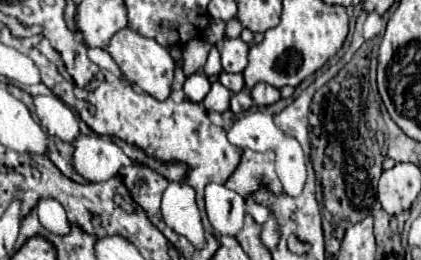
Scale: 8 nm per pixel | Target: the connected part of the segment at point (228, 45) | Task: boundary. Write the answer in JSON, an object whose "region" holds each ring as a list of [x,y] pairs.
{"region":[[[240,38],[224,40],[220,56],[222,56],[222,68],[226,72],[244,72],[248,64],[248,44]]]}

